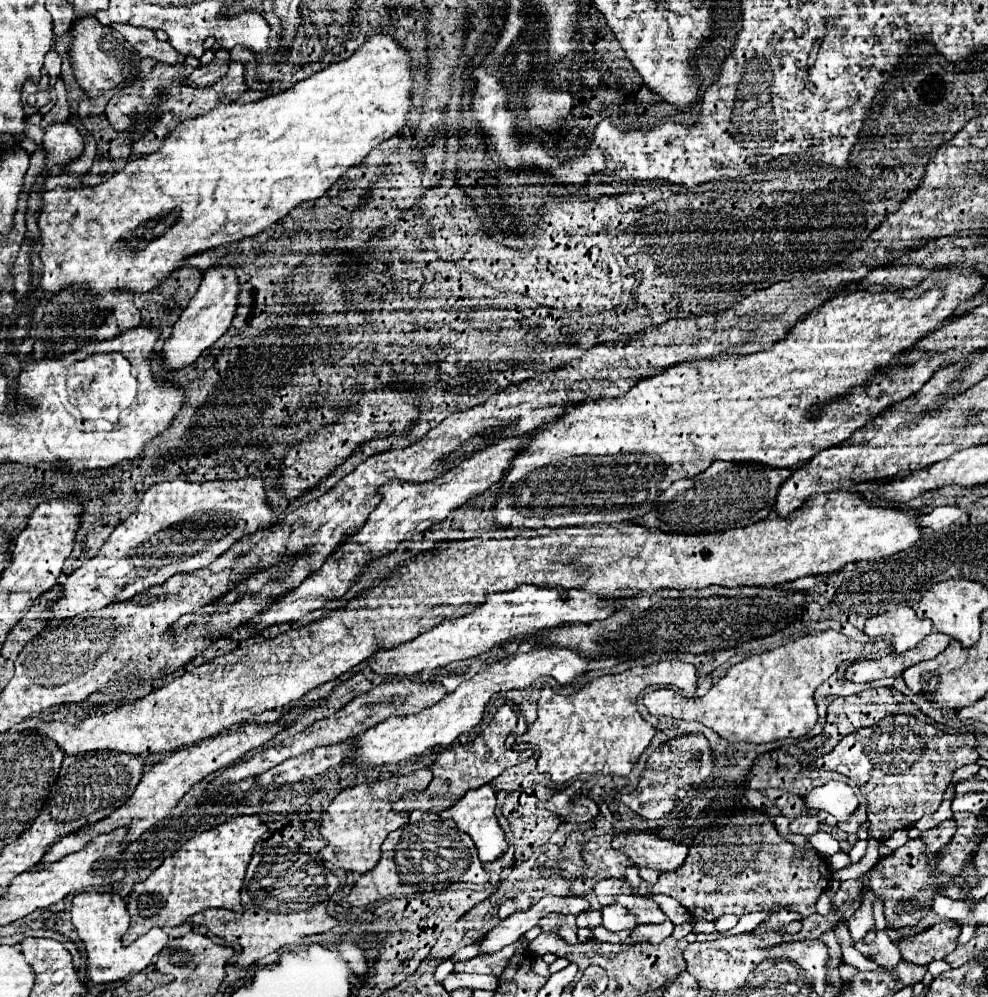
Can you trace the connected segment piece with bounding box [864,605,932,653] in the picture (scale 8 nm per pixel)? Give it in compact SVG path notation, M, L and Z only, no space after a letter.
M902 605L898 611L872 617L864 631L868 635L886 635L894 647L894 653L902 653L914 649L926 635L932 633L932 621L918 619L914 609Z

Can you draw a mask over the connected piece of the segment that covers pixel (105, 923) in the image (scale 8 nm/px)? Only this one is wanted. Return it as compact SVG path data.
M78 893L72 899L72 923L78 937L86 945L86 975L90 981L106 981L106 977L126 977L118 973L118 957L122 957L122 939L127 932L130 916L124 899L116 893Z

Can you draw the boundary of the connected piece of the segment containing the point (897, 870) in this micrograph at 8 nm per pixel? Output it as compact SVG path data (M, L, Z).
M910 839L904 847L898 847L890 857L882 857L872 869L870 869L870 877L864 889L872 889L876 895L880 895L884 899L884 915L888 925L886 927L906 927L906 925L916 925L918 923L918 915L922 915L922 907L898 907L898 903L908 903L912 901L916 895L916 891L922 889L936 889L936 885L930 885L930 871L934 869L934 861L936 855L924 857L924 843L922 839Z

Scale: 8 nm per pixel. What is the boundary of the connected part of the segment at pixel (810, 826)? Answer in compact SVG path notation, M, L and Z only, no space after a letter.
M800 815L800 817L796 817L796 819L790 821L790 829L794 833L802 833L806 837L810 837L812 833L816 833L818 827L820 827L820 821L818 821L816 815Z

